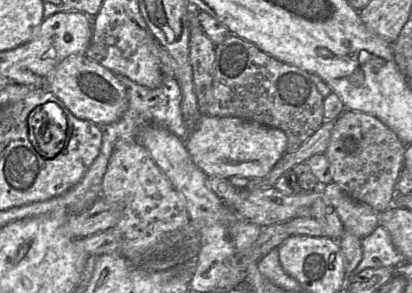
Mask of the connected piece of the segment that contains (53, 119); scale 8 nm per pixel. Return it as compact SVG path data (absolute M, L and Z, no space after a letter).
M55 103L34 108L27 119L28 138L45 159L55 157L63 149L67 136L67 120Z

